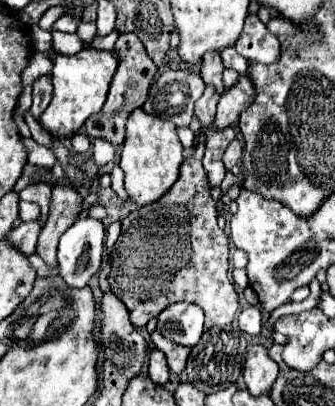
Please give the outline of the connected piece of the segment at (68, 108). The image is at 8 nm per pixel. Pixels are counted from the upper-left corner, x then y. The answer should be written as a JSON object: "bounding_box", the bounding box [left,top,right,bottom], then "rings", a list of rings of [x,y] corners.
{"bounding_box":[32,24,118,138],"rings":[[[38,24],[32,26],[32,40],[34,40],[34,50],[48,54],[53,63],[52,84],[54,84],[54,94],[52,94],[50,106],[40,116],[40,126],[46,132],[50,132],[54,138],[64,138],[68,134],[78,132],[88,116],[102,110],[110,82],[112,82],[116,68],[118,68],[118,54],[114,50],[98,50],[92,46],[84,48],[72,56],[54,54],[52,53],[51,30],[43,30]]]}

